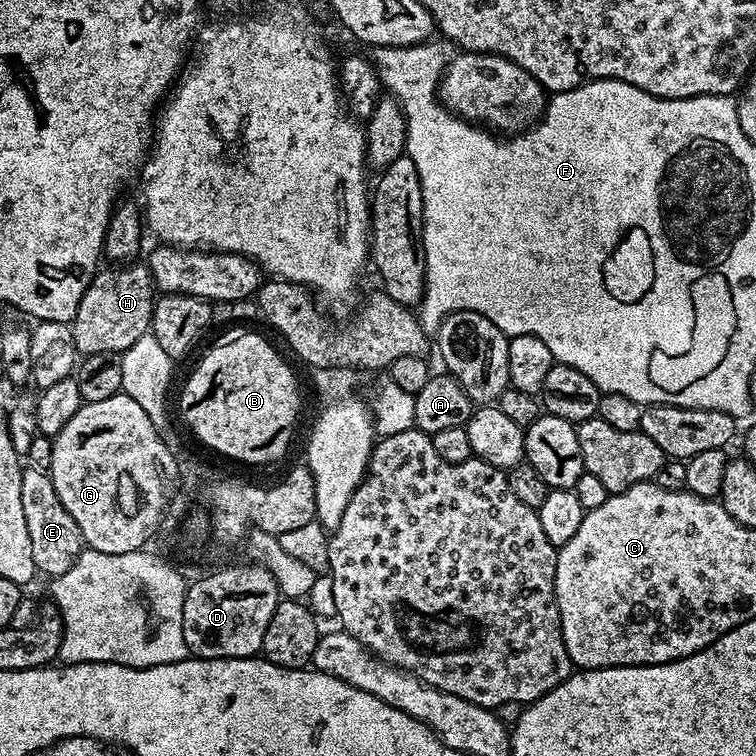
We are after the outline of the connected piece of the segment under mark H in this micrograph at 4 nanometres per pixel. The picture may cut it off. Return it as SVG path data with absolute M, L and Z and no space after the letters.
M147 263L106 268L92 277L86 294L82 294L82 302L78 302L76 317L70 321L73 342L81 357L107 352L123 354L138 338L149 335L152 326L154 285Z

